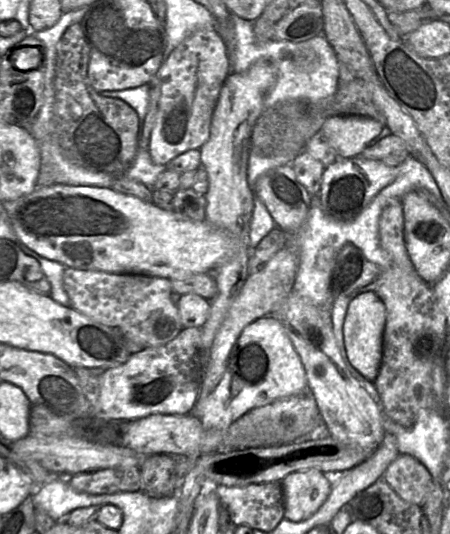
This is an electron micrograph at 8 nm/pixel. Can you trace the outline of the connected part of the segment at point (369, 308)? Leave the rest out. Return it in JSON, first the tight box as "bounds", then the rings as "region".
{"bounds":[343,291,385,382],"region":[[[375,291],[362,292],[350,302],[343,324],[346,353],[353,367],[371,382],[377,377],[382,360],[385,323],[385,305]]]}

